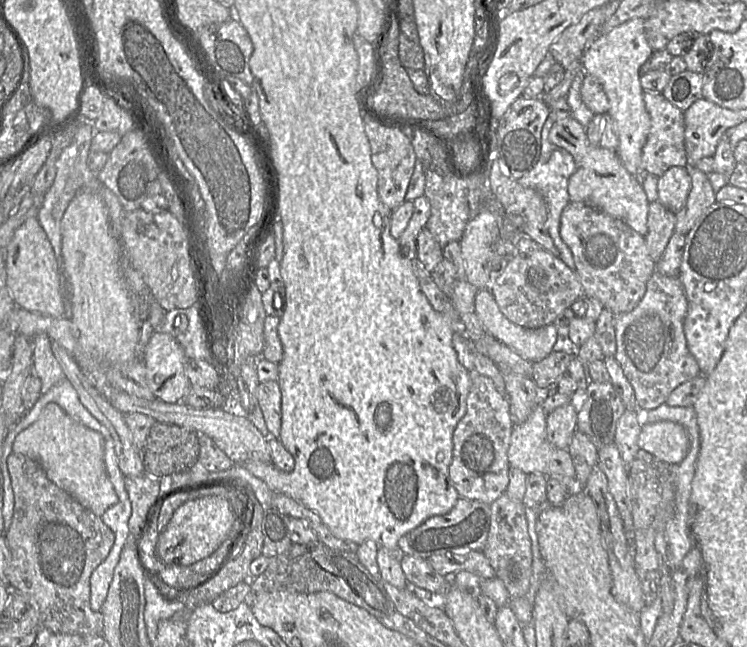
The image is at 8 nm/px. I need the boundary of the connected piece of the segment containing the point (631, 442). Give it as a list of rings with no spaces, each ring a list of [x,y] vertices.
[[[626,409],[618,420],[613,442],[626,467],[631,464],[638,450],[640,450],[638,446],[640,432],[641,426],[638,422],[637,412]]]

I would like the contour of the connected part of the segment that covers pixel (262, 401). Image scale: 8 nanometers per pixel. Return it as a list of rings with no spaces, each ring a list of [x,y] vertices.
[[[260,382],[256,390],[256,399],[269,435],[278,438],[281,427],[281,391],[278,382]]]

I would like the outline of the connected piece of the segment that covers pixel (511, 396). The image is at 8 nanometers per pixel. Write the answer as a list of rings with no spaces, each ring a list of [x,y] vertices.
[[[500,371],[505,382],[504,398],[509,403],[513,423],[523,423],[534,409],[541,405],[551,390],[538,387],[530,377]]]

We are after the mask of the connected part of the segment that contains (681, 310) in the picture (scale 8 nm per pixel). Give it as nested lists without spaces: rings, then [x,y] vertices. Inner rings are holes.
[[[656,270],[638,305],[630,312],[614,315],[614,359],[634,389],[638,409],[658,408],[676,387],[700,373],[684,335],[686,311],[687,299],[679,277],[666,276]]]

